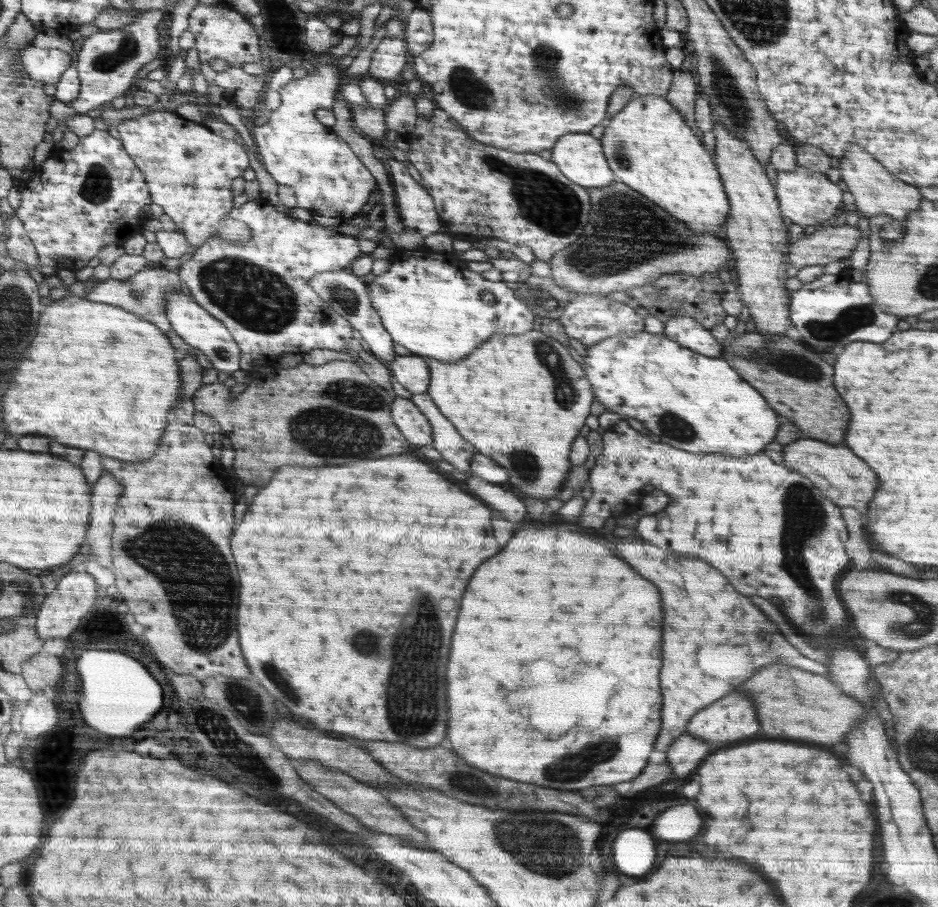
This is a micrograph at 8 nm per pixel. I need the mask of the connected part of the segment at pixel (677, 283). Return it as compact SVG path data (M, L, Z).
M688 273L662 275L655 281L627 291L628 296L639 302L650 315L658 318L660 322L669 322L673 316L689 316L698 324L705 325L706 328L725 322L728 315L723 305L725 293L723 281L716 273L706 273L700 276L692 276Z

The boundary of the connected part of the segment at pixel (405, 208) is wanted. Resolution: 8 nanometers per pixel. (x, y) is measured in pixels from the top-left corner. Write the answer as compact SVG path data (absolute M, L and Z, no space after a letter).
M391 162L388 175L398 198L397 206L406 230L414 229L424 238L440 233L443 224L430 194L422 184L412 179L405 165Z

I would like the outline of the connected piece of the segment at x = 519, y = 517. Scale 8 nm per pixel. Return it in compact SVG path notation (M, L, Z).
M474 474L472 478L466 479L466 486L480 496L482 500L486 500L486 504L490 504L490 508L494 508L502 518L510 520L510 522L522 522L526 518L526 506L522 500L518 500L510 490L504 490L500 486L492 486L483 478L478 478Z

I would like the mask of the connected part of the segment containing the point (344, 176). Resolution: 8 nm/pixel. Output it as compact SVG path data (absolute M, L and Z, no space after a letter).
M331 60L322 62L316 67L313 74L308 75L304 79L292 79L290 83L284 85L280 90L281 105L276 110L271 111L268 117L268 122L259 127L252 127L251 133L253 140L256 142L256 152L260 158L261 163L268 171L268 174L276 180L277 184L289 186L294 192L297 204L296 207L306 209L311 214L322 214L322 216L342 216L344 220L352 218L354 214L358 214L362 210L362 206L368 202L370 194L376 188L374 178L370 176L370 171L362 166L362 162L358 160L357 156L352 154L352 149L342 140L337 134L333 133L333 127L322 124L315 116L315 112L321 108L333 110L332 96L328 96L328 84L324 84L330 76L328 74L320 74L320 70L336 70L342 72L342 68L338 65L341 60Z

